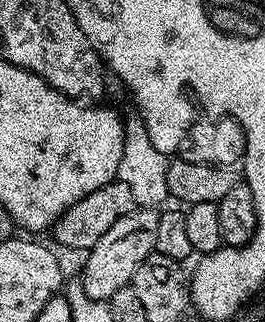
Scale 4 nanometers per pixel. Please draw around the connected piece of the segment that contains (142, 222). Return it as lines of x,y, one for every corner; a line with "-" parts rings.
137,207
127,217
119,217
99,241
84,256
85,283
83,290
93,299
107,301
119,289
130,286
139,264
156,252
155,236
159,229
159,214
152,207

